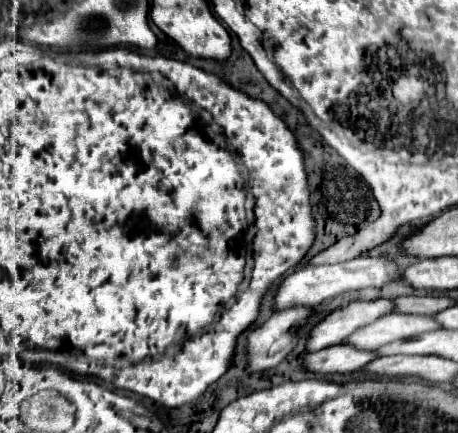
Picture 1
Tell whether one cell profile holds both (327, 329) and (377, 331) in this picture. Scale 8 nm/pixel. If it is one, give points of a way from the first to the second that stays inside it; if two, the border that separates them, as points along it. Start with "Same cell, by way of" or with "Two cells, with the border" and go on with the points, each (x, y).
Two cells, with the border (343, 343), (344, 338), (353, 334), (354, 330), (367, 326), (378, 320), (378, 318), (392, 312)

